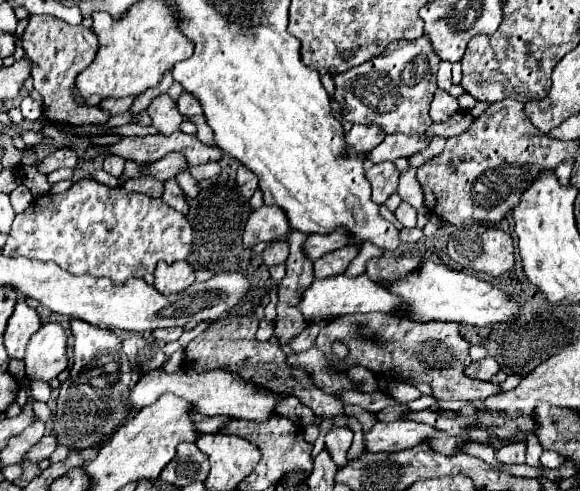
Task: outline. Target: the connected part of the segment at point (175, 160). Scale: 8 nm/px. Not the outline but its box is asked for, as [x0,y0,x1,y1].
[147,153,187,181]

